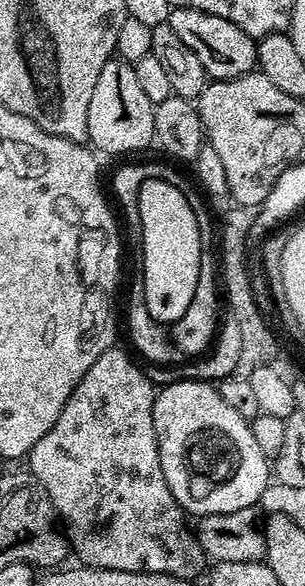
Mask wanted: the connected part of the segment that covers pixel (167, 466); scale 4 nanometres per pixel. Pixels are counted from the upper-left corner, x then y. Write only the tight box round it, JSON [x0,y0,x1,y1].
[154,379,272,516]

